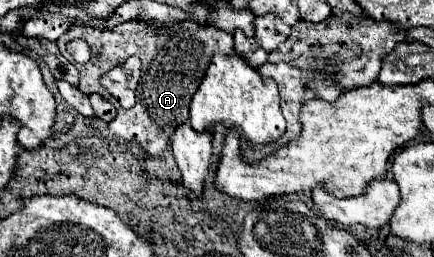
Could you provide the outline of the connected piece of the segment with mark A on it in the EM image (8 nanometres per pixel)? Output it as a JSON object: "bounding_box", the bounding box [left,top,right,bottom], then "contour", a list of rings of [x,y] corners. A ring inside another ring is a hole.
{"bounding_box":[78,18,234,156],"contour":[[[186,18],[178,24],[162,28],[162,32],[150,24],[150,22],[122,22],[114,28],[94,28],[94,60],[90,64],[78,66],[80,72],[80,90],[84,94],[98,92],[106,100],[114,100],[118,114],[110,122],[110,132],[124,138],[138,142],[148,154],[160,156],[170,140],[170,134],[188,120],[188,104],[194,92],[198,90],[206,66],[210,64],[210,58],[214,52],[232,54],[234,52],[234,40],[232,34],[226,30],[220,30],[216,26],[200,24],[192,18]],[[138,56],[142,62],[142,70],[146,72],[146,92],[138,92],[136,104],[130,110],[124,110],[114,96],[102,88],[100,78],[102,74],[110,72],[114,66],[122,64],[124,58]]]}

